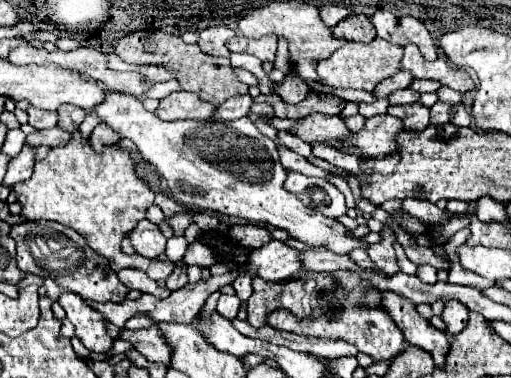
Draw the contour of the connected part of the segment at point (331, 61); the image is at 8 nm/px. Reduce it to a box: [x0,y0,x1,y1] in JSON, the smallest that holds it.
[317,38,403,90]

